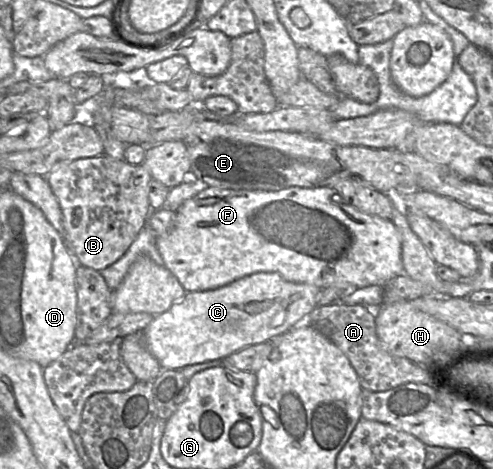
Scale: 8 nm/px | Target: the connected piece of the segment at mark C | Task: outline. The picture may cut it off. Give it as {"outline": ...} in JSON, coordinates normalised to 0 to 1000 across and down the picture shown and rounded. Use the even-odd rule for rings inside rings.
{"outline":[[[527,580],[434,618],[377,620],[369,638],[333,667],[314,674],[294,697],[294,729],[331,787],[367,789],[381,778],[454,765],[503,738],[546,727],[623,687],[631,665],[645,652],[643,631],[651,618],[643,610],[586,601],[564,582]]]}

